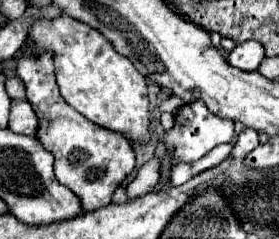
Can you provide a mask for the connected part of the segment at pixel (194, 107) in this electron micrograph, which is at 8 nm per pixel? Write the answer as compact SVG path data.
M190 102L190 104L186 104L186 108L180 108L176 114L176 122L178 124L166 132L166 144L174 146L176 162L194 162L194 160L202 158L206 152L210 152L214 146L230 142L234 136L234 122L212 114L204 106L204 102Z

